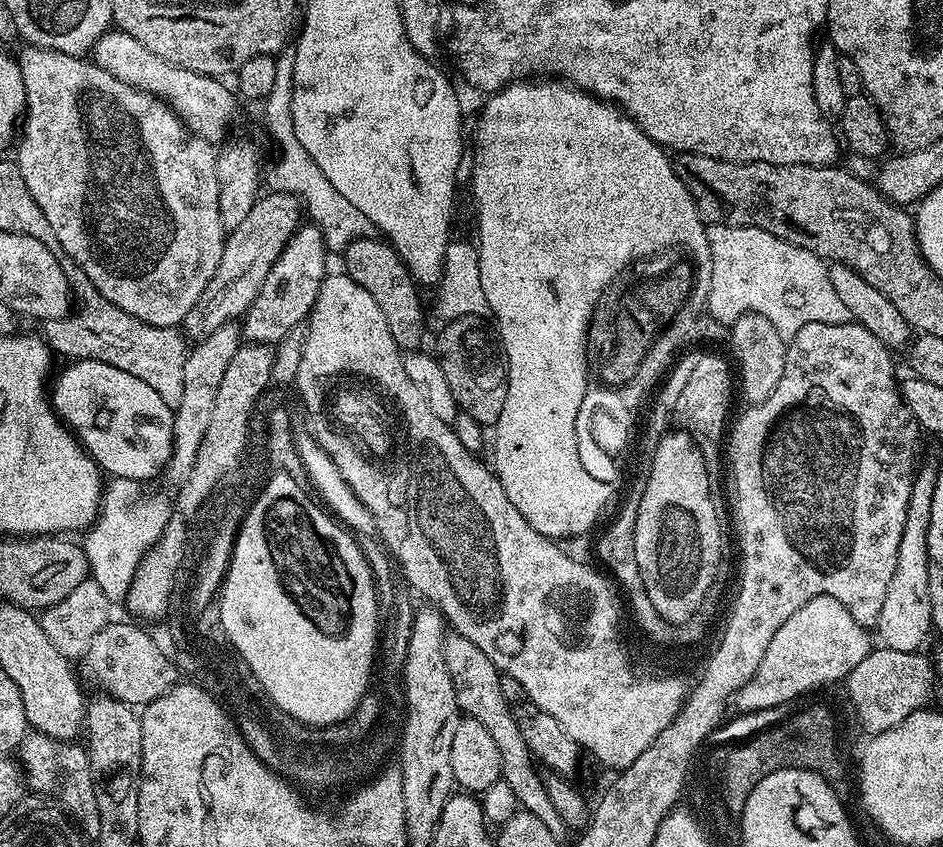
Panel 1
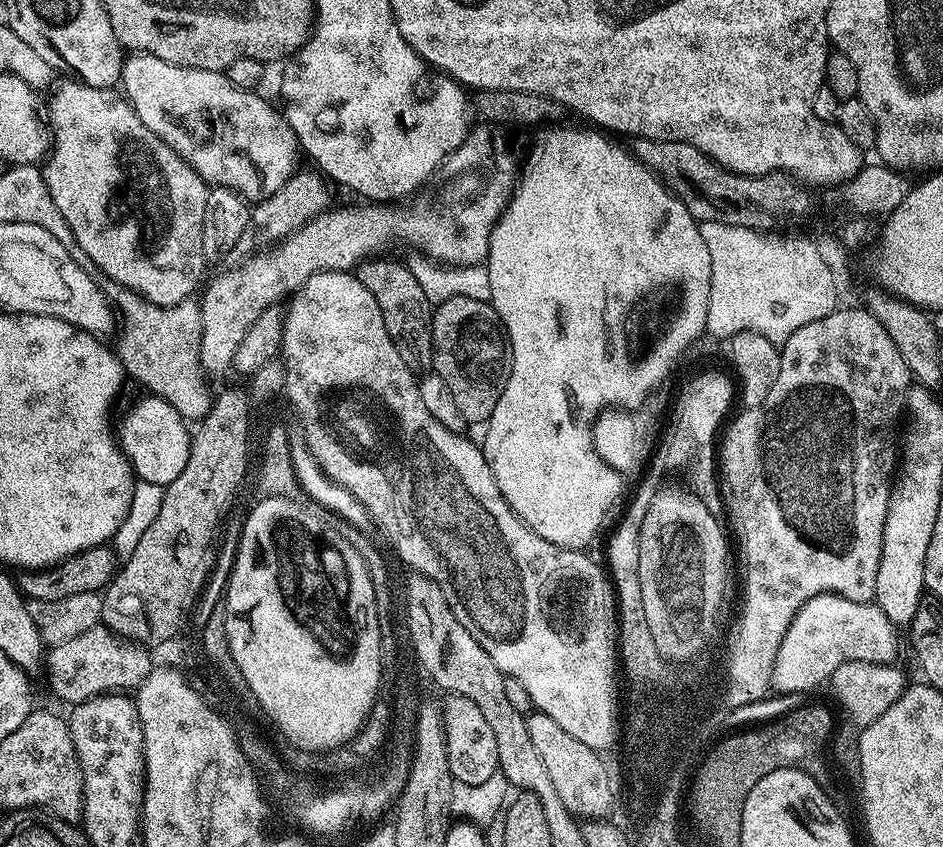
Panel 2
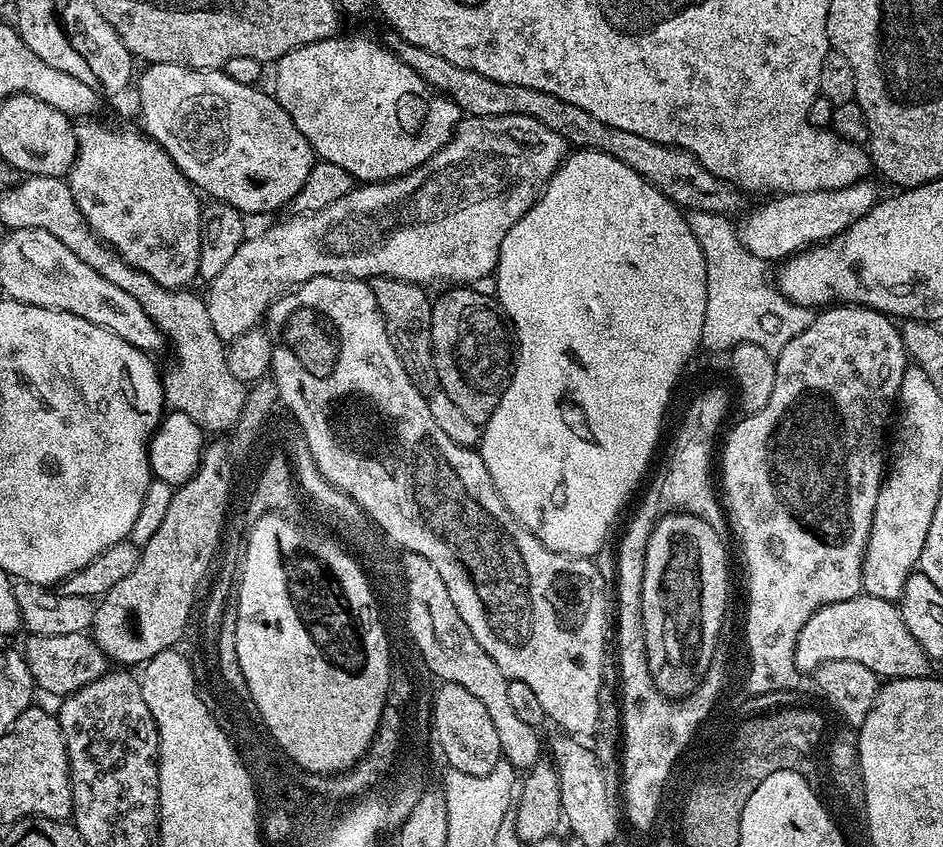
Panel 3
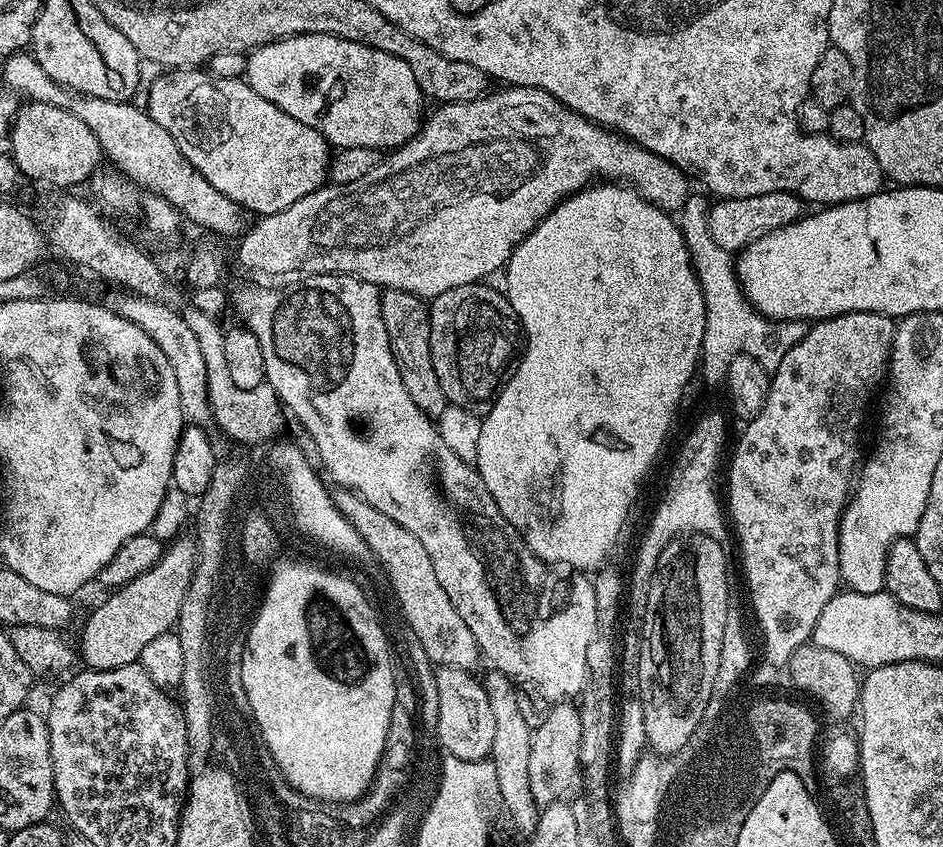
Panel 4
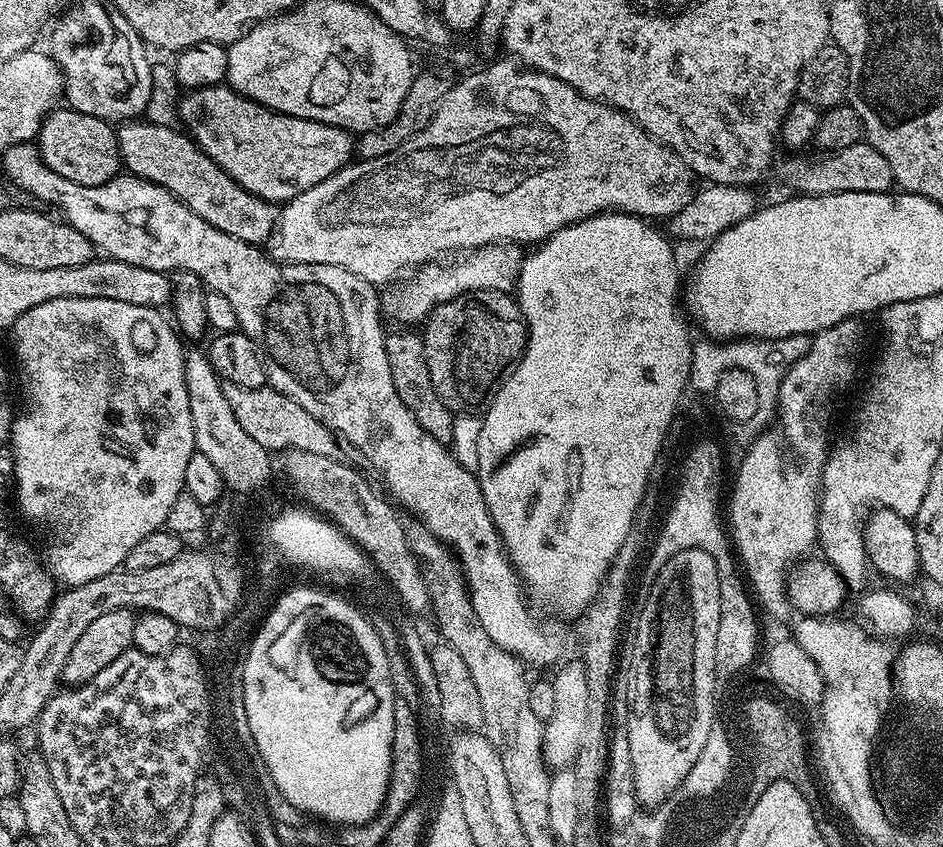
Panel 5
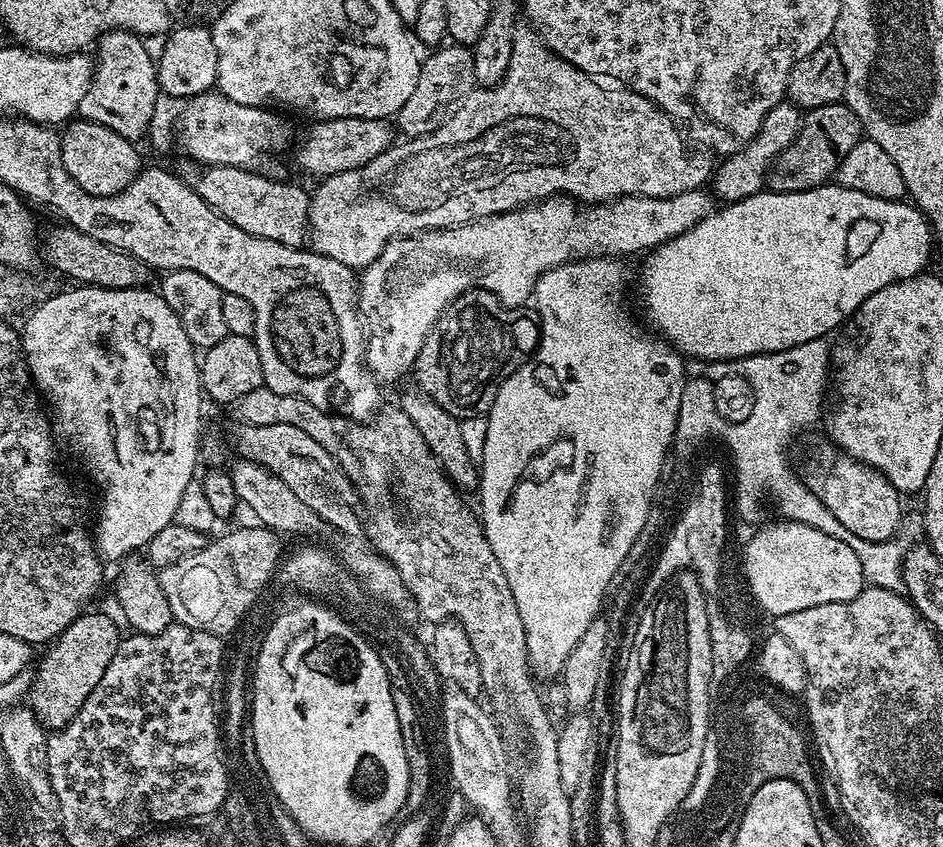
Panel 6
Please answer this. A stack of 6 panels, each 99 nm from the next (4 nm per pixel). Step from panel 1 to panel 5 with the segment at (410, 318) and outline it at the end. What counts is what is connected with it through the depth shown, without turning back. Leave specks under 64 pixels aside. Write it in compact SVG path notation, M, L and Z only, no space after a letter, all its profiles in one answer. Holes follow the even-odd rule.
M400 326L395 330L397 332L389 331L384 338L386 354L392 367L394 390L398 390L398 398L406 402L406 410L414 414L418 426L422 426L426 434L430 434L445 446L451 445L456 416L445 406L442 398L438 398L438 390L434 390L434 382L430 382L430 366L426 366L424 337L419 331L408 326Z

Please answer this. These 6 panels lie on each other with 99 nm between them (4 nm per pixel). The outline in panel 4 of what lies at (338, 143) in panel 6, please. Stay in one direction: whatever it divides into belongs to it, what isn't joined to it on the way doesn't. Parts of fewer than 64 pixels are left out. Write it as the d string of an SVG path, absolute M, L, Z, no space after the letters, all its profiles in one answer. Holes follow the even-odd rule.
M168 70L160 75L164 76L158 77L148 92L148 104L146 103L148 115L154 122L158 122L158 126L162 126L162 130L166 130L170 134L170 138L174 138L174 142L178 142L178 150L184 155L186 162L190 162L190 166L194 166L194 170L198 170L202 174L202 178L206 178L206 182L210 182L210 186L214 186L214 190L226 194L226 198L234 198L234 202L238 202L238 206L242 206L249 214L255 214L257 217L278 214L278 210L286 210L286 206L294 206L294 202L298 202L298 198L310 194L315 188L325 187L330 163L328 140L321 132L314 130L314 126L306 126L306 122L298 122L298 118L290 118L290 114L286 114L286 110L274 106L274 102L266 102L266 98L262 98L262 94L258 94L248 85L247 79L218 78L204 70Z

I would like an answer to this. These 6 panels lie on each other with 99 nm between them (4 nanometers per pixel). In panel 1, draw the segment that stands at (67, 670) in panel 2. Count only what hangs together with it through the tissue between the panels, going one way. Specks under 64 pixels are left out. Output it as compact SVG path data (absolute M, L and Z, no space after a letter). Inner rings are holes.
M109 622L102 631L94 634L94 642L90 642L90 646L78 661L78 676L85 685L100 684L99 691L101 693L113 696L115 700L120 700L123 704L143 706L154 702L162 694L166 694L172 689L173 684L178 680L178 669L170 659L169 653L164 653L156 645L157 637L149 633L147 627L136 622L131 623Z

